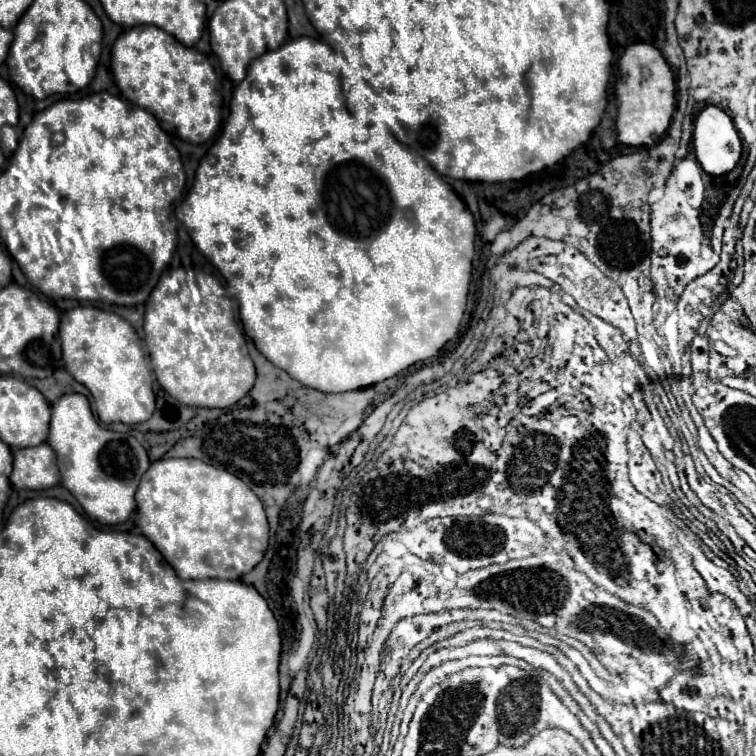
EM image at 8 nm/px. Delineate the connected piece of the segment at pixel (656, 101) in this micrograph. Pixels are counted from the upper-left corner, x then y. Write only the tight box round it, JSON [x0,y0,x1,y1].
[614,44,674,146]

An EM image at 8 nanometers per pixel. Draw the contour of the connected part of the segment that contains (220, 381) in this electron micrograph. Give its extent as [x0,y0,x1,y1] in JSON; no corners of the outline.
[144,267,256,408]

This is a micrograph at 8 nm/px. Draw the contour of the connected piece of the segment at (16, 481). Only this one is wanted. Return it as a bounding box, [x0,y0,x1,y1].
[10,442,60,490]

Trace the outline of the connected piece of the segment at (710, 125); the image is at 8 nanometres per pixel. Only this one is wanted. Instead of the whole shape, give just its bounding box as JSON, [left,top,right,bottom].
[694,106,742,176]

